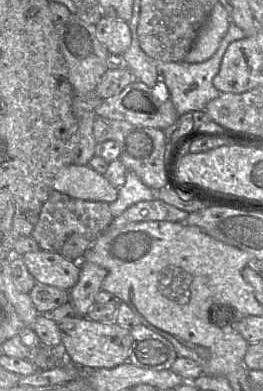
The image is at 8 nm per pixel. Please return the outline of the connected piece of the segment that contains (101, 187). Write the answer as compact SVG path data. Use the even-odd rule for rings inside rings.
M72 163L54 178L52 189L70 197L112 203L118 198L118 189L104 174L89 165Z

